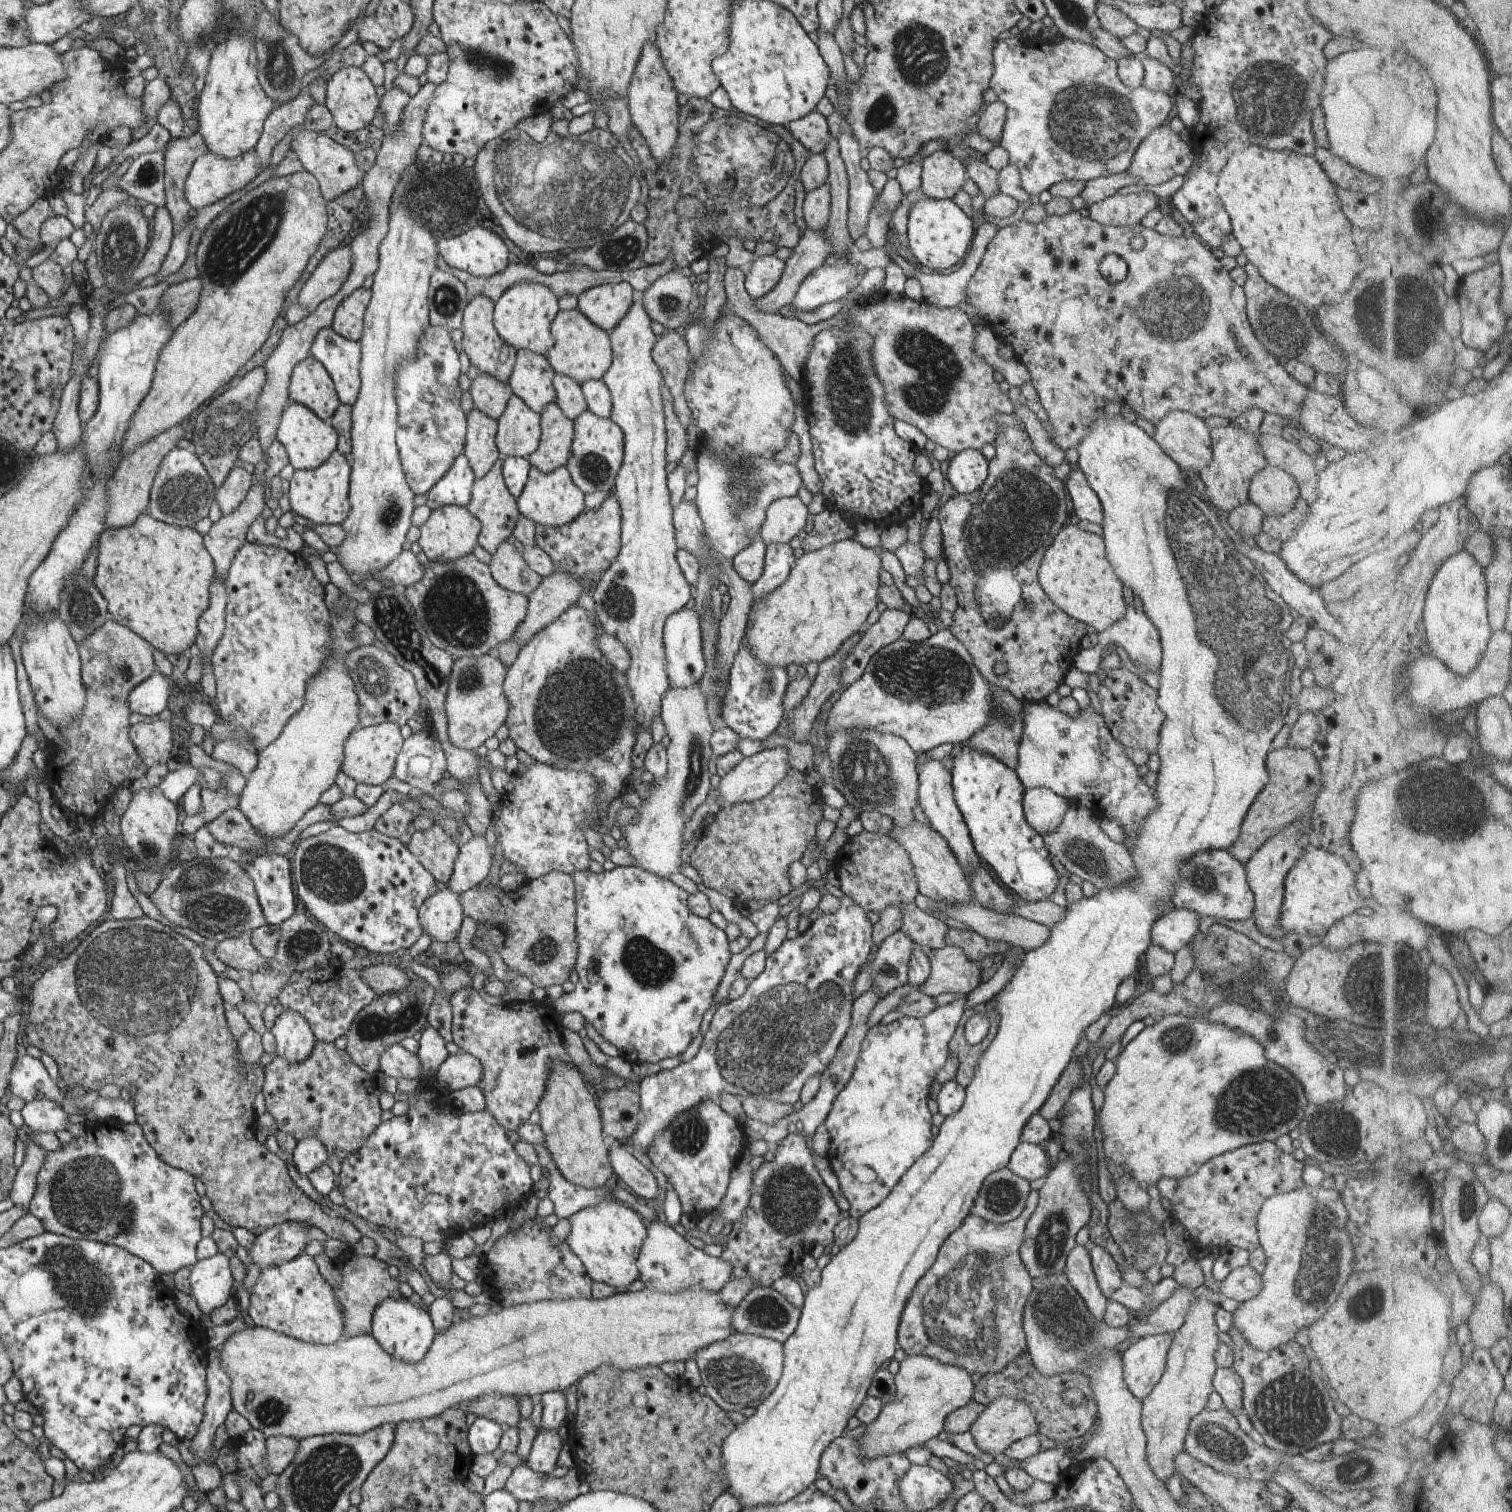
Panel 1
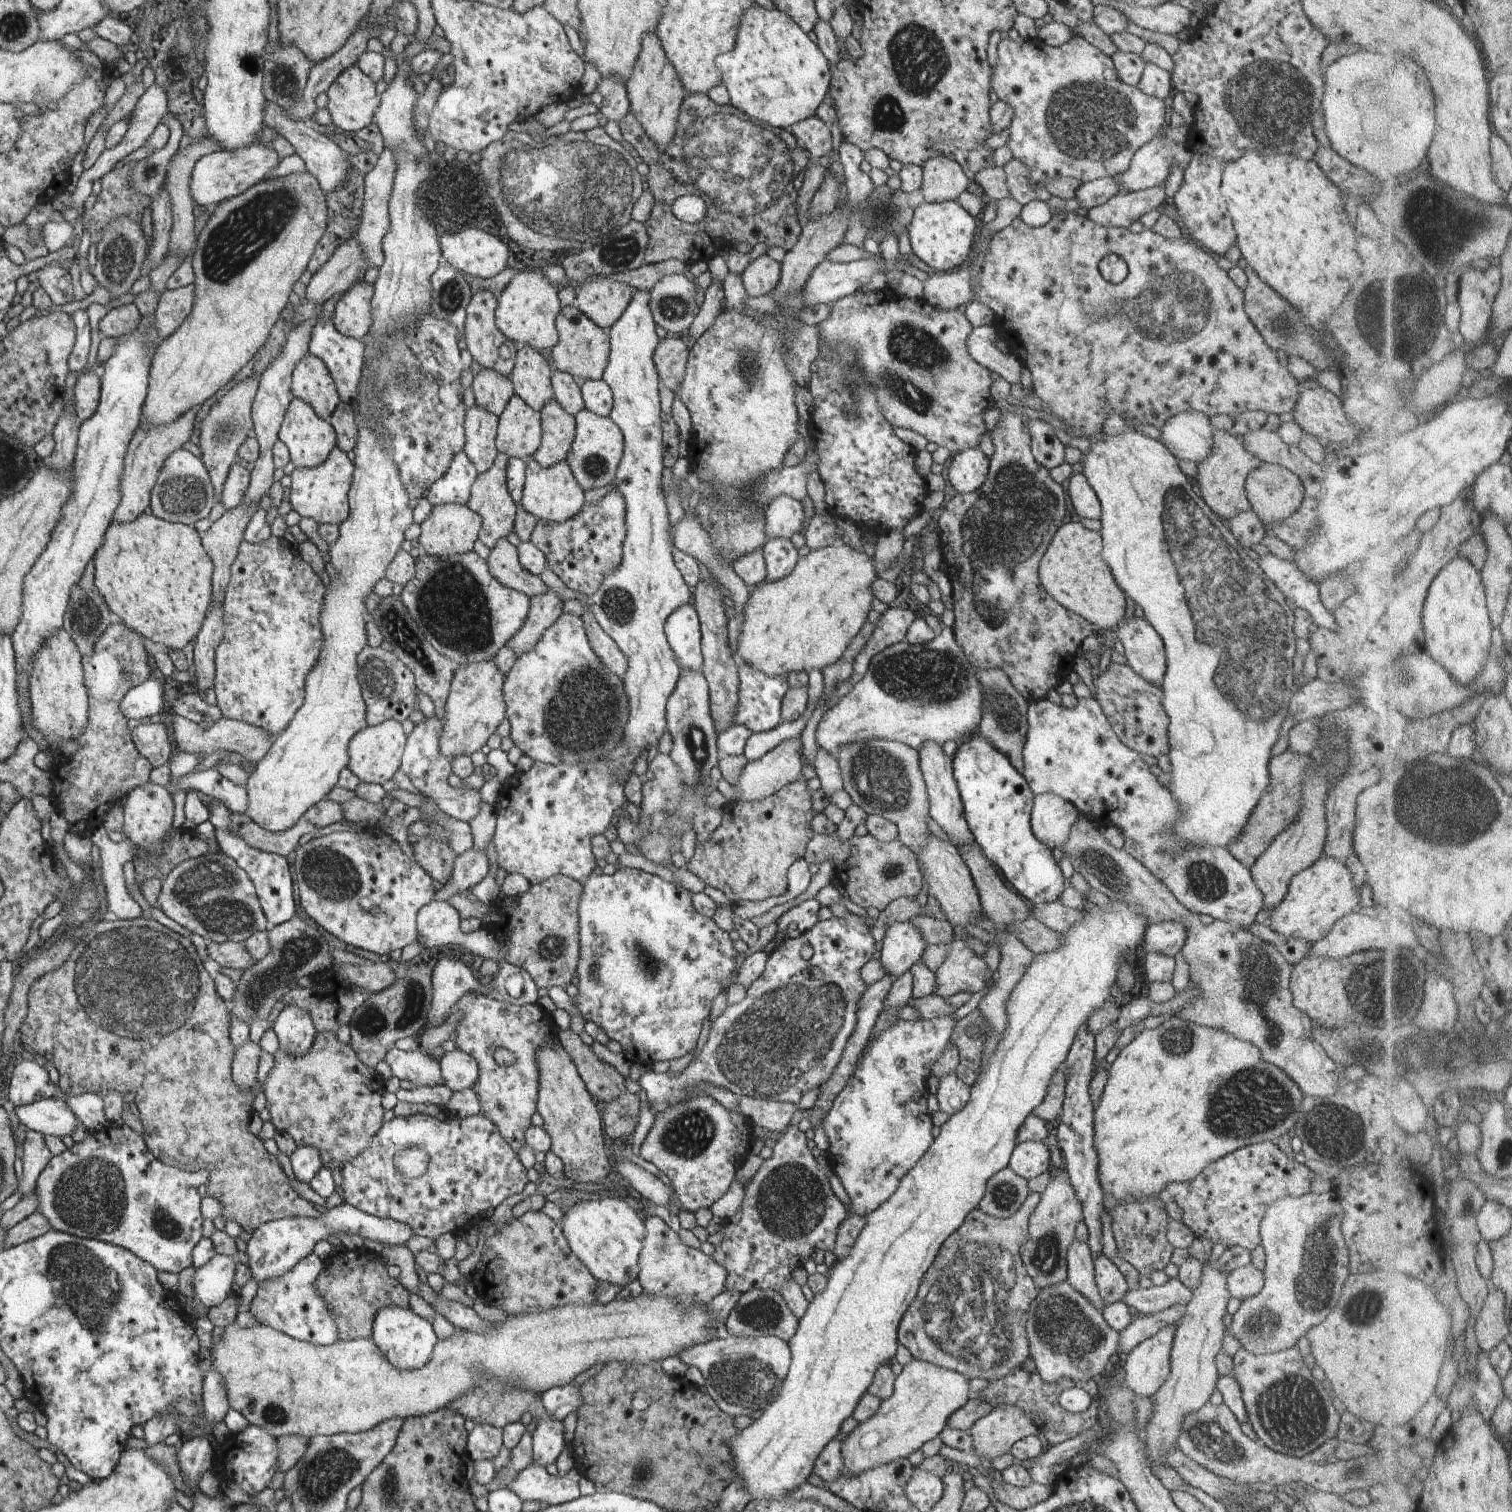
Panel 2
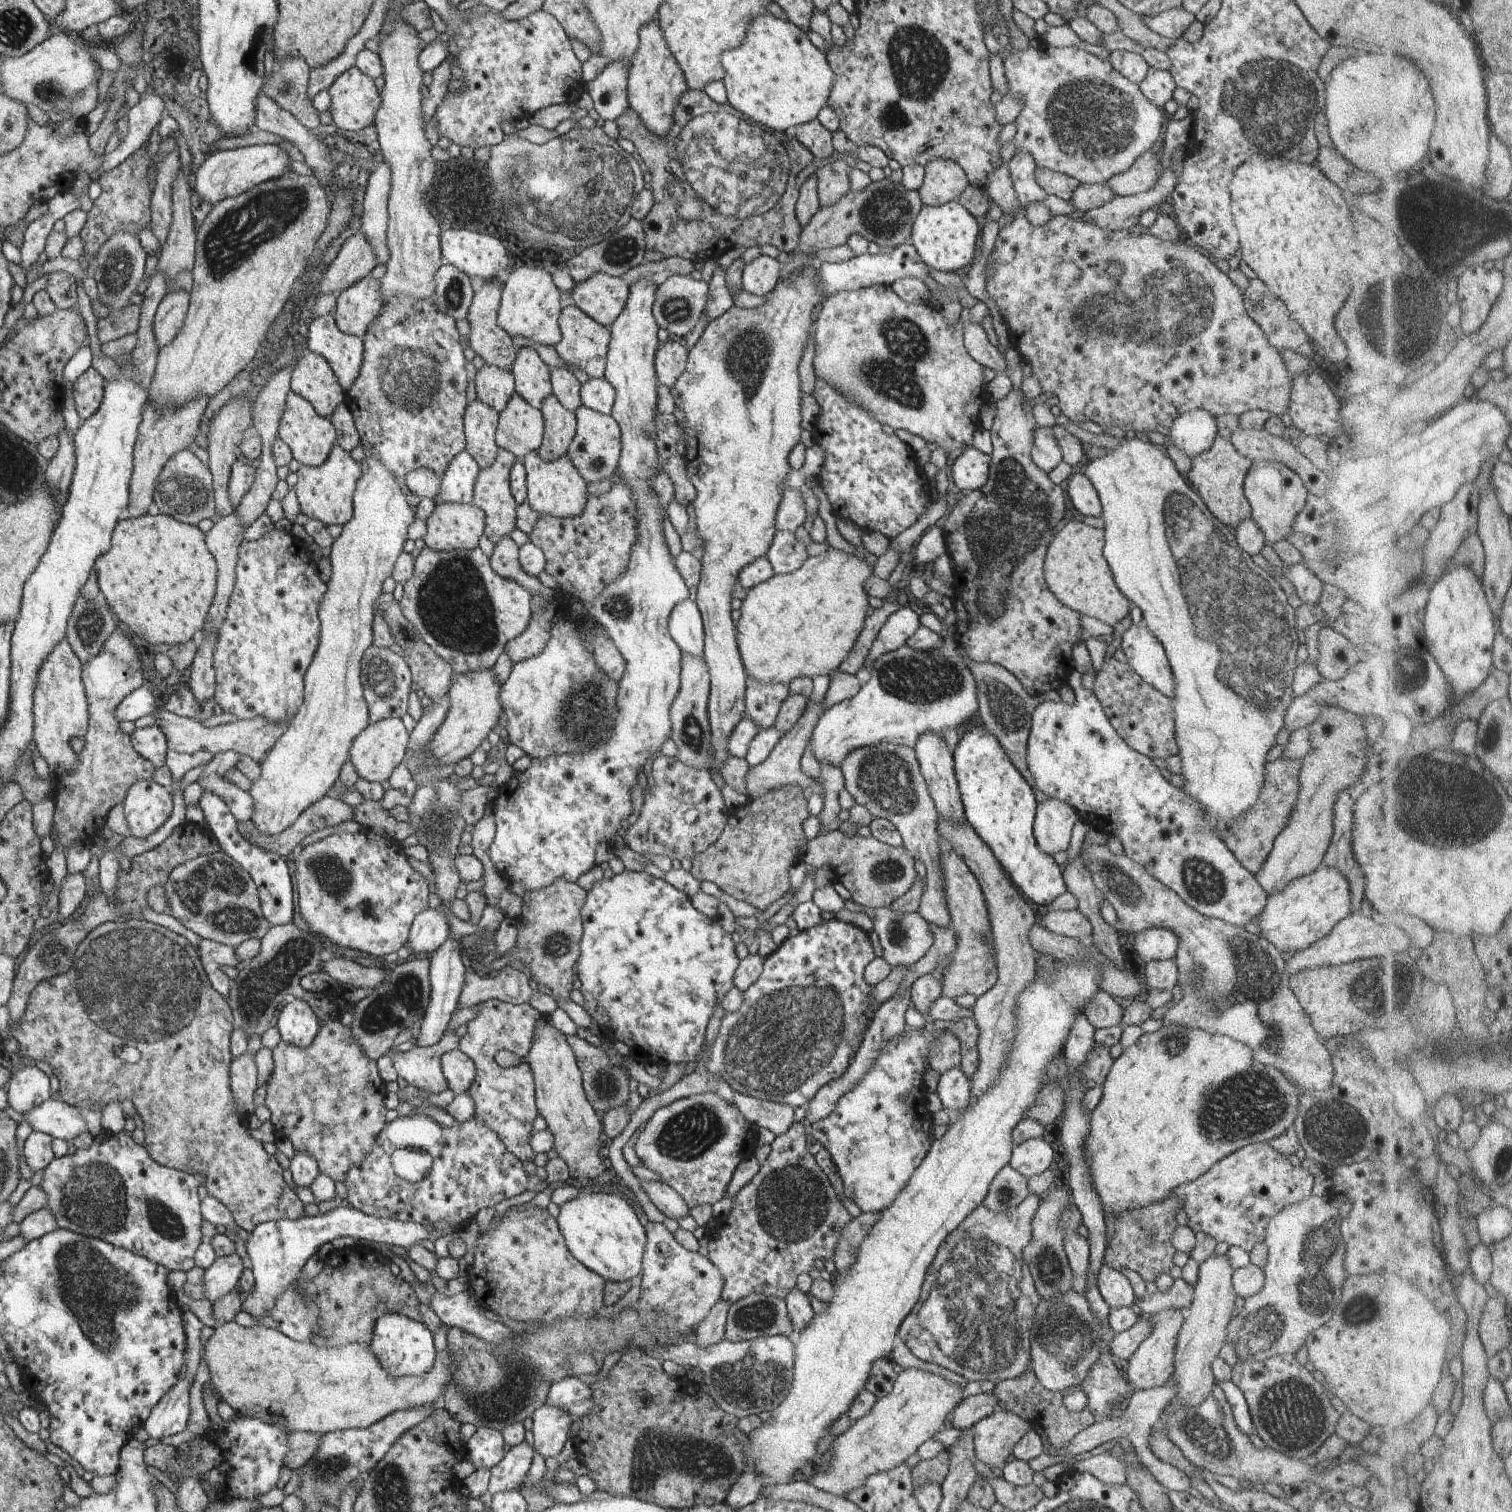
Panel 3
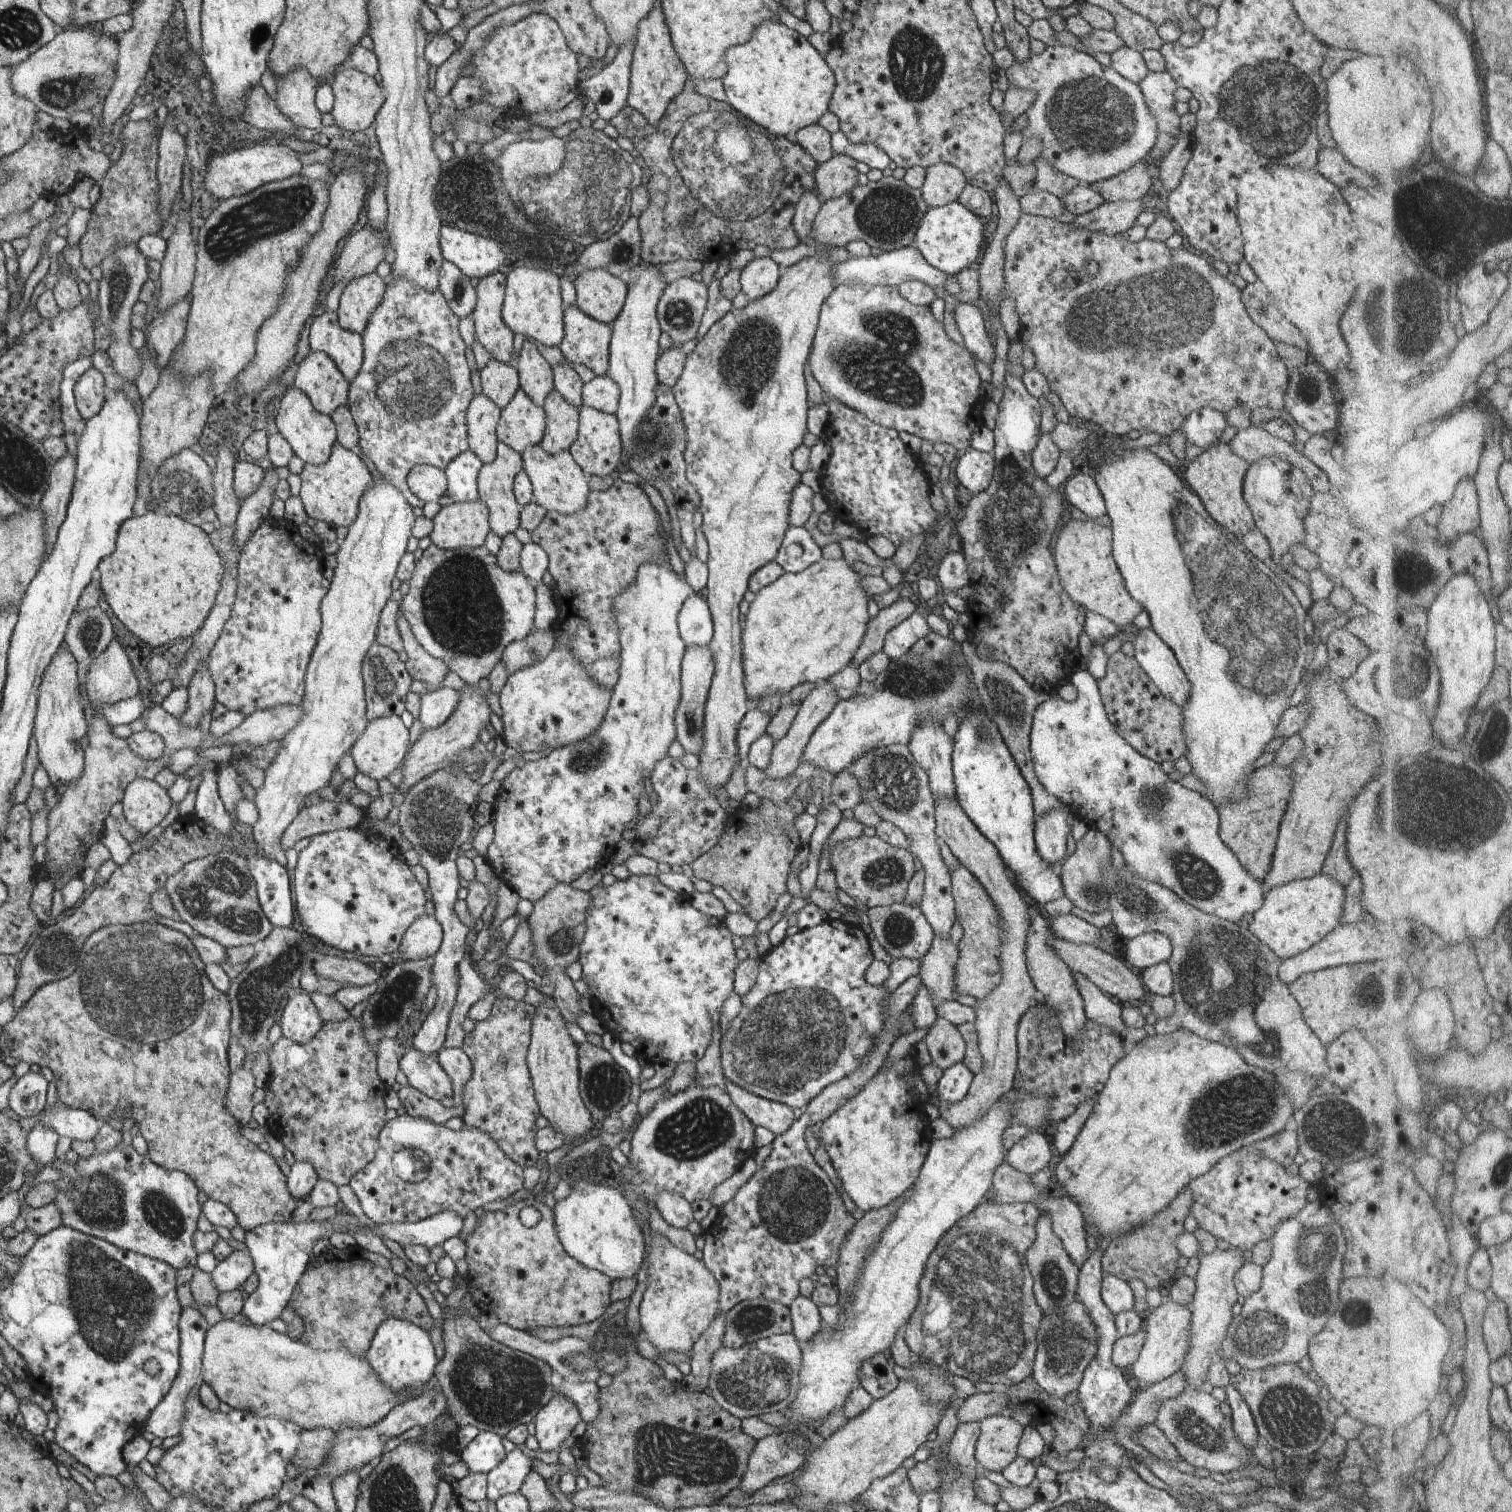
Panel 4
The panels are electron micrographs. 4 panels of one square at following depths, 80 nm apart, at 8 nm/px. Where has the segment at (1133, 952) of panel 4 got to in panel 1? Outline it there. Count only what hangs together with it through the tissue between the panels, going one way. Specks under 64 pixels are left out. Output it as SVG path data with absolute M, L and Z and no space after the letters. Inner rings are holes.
M1171 908L1152 922L1149 944L1174 954L1199 932L1199 921L1199 914L1193 911Z

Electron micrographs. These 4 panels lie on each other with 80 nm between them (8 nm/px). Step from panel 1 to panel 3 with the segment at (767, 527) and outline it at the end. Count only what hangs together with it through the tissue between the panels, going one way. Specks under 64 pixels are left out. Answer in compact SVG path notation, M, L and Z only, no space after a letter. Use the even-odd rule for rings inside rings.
M785 488L776 510L776 532L794 531L805 520L806 506L802 494L795 489Z

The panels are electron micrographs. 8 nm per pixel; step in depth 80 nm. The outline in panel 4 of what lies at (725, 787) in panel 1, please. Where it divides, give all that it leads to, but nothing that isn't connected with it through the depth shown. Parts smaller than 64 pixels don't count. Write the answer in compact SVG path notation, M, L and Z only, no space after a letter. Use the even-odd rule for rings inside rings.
M830 679L825 681L819 681L813 690L809 692L808 696L798 705L797 714L791 722L791 726L781 740L777 740L771 750L769 758L769 765L765 766L763 774L771 780L781 780L783 778L789 778L796 769L800 762L801 752L805 748L813 730L825 719L825 716L829 715L829 712L833 709L833 706L838 702L833 688L831 688Z

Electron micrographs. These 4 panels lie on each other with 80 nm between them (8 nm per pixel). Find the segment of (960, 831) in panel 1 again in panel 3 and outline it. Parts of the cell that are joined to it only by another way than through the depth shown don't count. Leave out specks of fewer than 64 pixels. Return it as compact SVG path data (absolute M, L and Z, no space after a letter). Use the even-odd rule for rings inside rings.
M933 731L921 733L917 737L913 750L921 776L924 778L927 792L934 802L938 816L955 819L959 822L965 821L954 775L952 753L949 752L945 739Z

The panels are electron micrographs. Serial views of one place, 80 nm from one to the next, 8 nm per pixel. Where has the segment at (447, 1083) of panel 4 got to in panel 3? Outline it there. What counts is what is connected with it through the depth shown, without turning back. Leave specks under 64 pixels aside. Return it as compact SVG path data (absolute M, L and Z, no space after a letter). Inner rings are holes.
M466 961L464 986L461 989L456 1009L499 999L514 1005L527 1003L531 996L529 978L516 969L505 966L485 978L479 976ZM456 1030L445 1031L440 1041L430 1047L419 1047L417 1044L405 1052L392 1049L392 1063L396 1076L406 1080L424 1094L439 1094L448 1088L446 1078L440 1067L440 1056L458 1048Z

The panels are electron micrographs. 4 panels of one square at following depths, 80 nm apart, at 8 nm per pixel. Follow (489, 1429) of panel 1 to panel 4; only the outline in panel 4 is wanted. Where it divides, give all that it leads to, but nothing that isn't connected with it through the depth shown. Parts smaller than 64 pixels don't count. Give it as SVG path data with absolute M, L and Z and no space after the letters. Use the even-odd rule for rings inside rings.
M479 1430L477 1436L463 1450L458 1451L469 1473L488 1474L489 1470L504 1461L507 1455L501 1445L501 1439L500 1435L489 1430Z

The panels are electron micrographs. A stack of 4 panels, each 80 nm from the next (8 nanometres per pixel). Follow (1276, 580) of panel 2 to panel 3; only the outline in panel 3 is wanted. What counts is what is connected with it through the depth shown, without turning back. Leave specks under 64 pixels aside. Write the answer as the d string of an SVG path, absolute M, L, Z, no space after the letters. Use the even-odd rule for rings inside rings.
M1304 563L1290 565L1288 570L1281 570L1275 567L1275 572L1279 572L1281 576L1292 582L1297 592L1296 594L1303 603L1313 604L1317 602L1323 582Z

